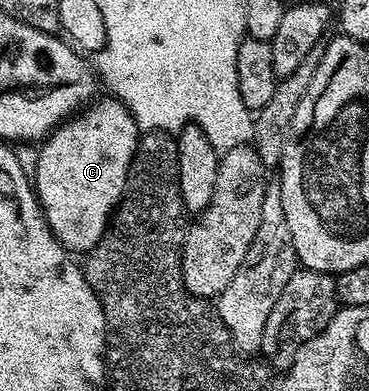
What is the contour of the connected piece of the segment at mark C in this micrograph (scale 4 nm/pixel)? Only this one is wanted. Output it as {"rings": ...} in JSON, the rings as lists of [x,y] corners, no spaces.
{"rings":[[[113,97],[91,102],[81,113],[69,118],[61,127],[55,127],[37,148],[38,164],[32,167],[32,182],[38,204],[46,215],[46,223],[71,253],[89,253],[103,235],[107,234],[115,209],[112,207],[117,192],[126,193],[126,178],[130,163],[138,151],[140,132],[132,113],[121,101]]]}

